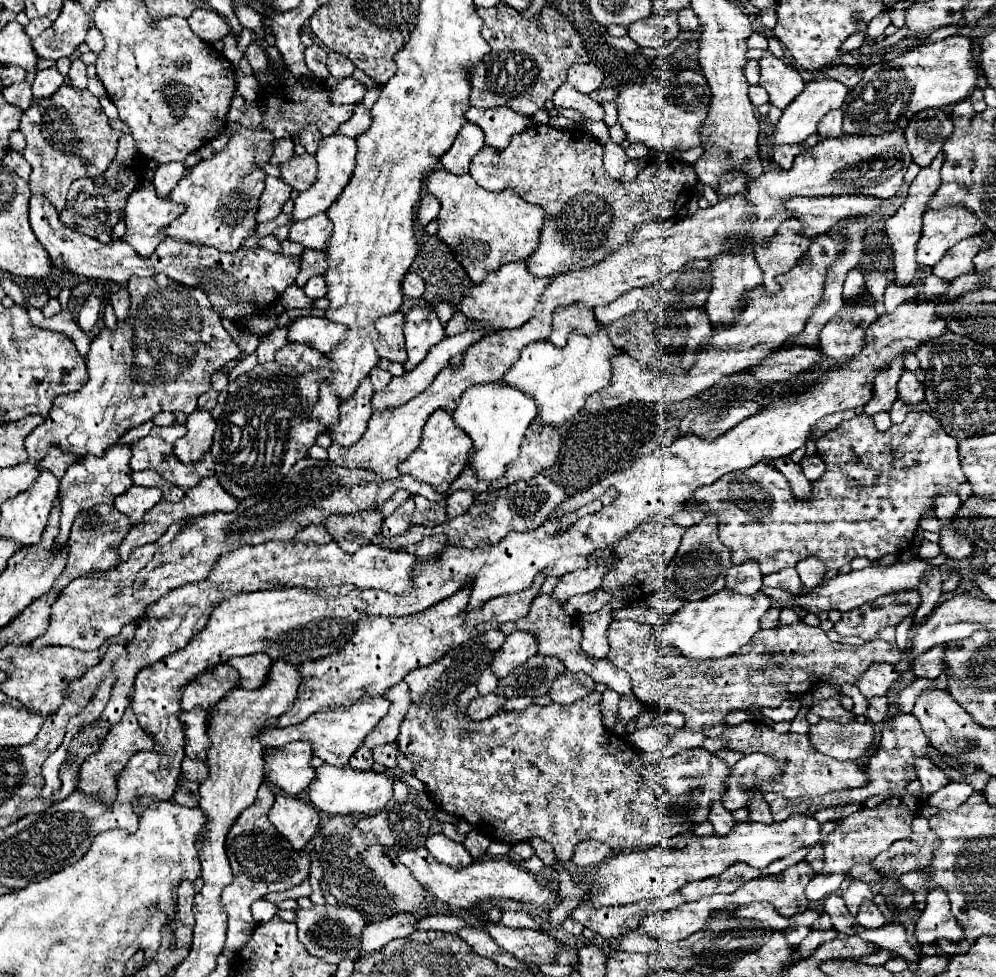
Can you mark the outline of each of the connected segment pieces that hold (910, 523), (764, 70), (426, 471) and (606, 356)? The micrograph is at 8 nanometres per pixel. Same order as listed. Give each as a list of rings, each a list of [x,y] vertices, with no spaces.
[[[911,410],[903,424],[895,424],[885,432],[873,432],[873,428],[875,426],[869,416],[855,416],[849,424],[841,424],[817,440],[817,452],[827,464],[827,470],[817,482],[813,482],[813,500],[809,500],[809,504],[801,504],[801,500],[793,498],[786,478],[763,460],[741,472],[721,476],[721,480],[711,486],[697,488],[685,508],[695,508],[703,516],[717,516],[719,538],[731,548],[733,562],[741,564],[755,558],[763,574],[795,566],[799,560],[809,556],[819,558],[827,570],[839,570],[857,556],[875,560],[885,554],[905,552],[915,542],[915,530],[923,514],[935,510],[935,490],[959,490],[969,480],[961,470],[957,454],[959,442],[949,436],[929,412]]]
[[[763,50],[759,60],[761,66],[761,80],[759,84],[767,90],[769,102],[777,108],[785,108],[801,90],[805,88],[805,80],[801,78],[799,70],[785,64],[781,58],[773,56],[769,50]]]
[[[437,410],[429,416],[425,428],[423,428],[423,436],[421,436],[421,444],[419,448],[413,452],[413,456],[409,456],[409,460],[405,460],[399,470],[405,474],[415,476],[419,482],[431,484],[437,492],[445,494],[451,486],[451,482],[459,476],[459,472],[467,466],[469,462],[469,452],[473,450],[473,444],[469,440],[469,436],[455,426],[451,412],[447,410]]]
[[[597,322],[593,334],[579,334],[575,330],[569,334],[565,348],[557,348],[549,340],[533,342],[523,348],[519,360],[503,376],[503,384],[515,386],[537,400],[539,416],[533,420],[535,430],[573,418],[591,394],[611,384],[611,358],[623,354],[623,350],[613,344],[607,328],[607,324]]]

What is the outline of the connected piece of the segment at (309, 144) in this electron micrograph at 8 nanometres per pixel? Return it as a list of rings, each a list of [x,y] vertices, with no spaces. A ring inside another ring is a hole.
[[[307,126],[301,134],[299,134],[299,142],[301,146],[309,152],[309,154],[315,154],[317,152],[317,142],[321,138],[321,132],[317,130],[317,126]]]

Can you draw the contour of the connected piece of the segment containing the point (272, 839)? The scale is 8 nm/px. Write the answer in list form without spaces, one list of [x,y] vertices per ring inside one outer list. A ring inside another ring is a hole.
[[[261,784],[257,792],[257,800],[239,814],[227,834],[227,856],[233,870],[233,882],[223,888],[223,908],[227,912],[227,940],[223,948],[223,956],[235,958],[241,948],[249,942],[255,922],[251,918],[251,904],[263,898],[269,892],[289,890],[301,884],[309,874],[309,858],[303,850],[295,850],[269,822],[267,812],[275,802],[275,792],[271,784]]]

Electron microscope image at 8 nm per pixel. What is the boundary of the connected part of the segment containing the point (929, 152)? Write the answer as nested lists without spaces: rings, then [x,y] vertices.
[[[941,108],[917,112],[913,120],[905,128],[907,146],[911,150],[913,162],[923,166],[929,166],[931,160],[939,154],[943,148],[943,142],[951,136],[953,122],[949,120],[949,114]]]

